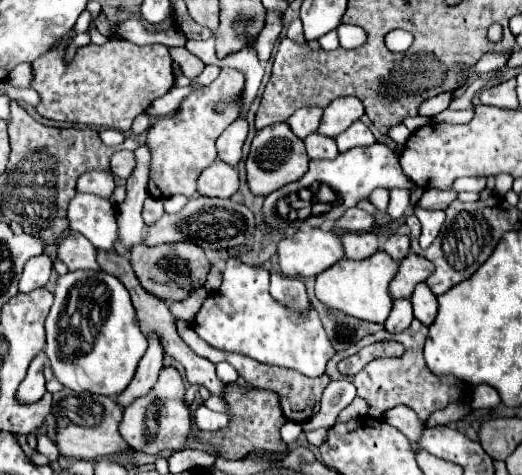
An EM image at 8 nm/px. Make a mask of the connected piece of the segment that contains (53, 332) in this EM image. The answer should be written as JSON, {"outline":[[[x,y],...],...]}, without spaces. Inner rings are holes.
{"outline":[[[103,270],[67,272],[57,280],[55,302],[47,316],[45,330],[47,330],[45,354],[51,360],[53,374],[63,386],[75,392],[91,392],[103,396],[121,394],[129,386],[137,370],[137,364],[147,350],[147,338],[139,330],[135,308],[131,304],[127,288],[121,284],[121,280]],[[73,316],[79,316],[81,336],[79,340],[75,340],[77,348],[71,346],[69,342],[71,334],[67,334],[71,332]],[[63,336],[69,336],[69,340],[65,342]],[[103,380],[105,386],[101,386]]]}

